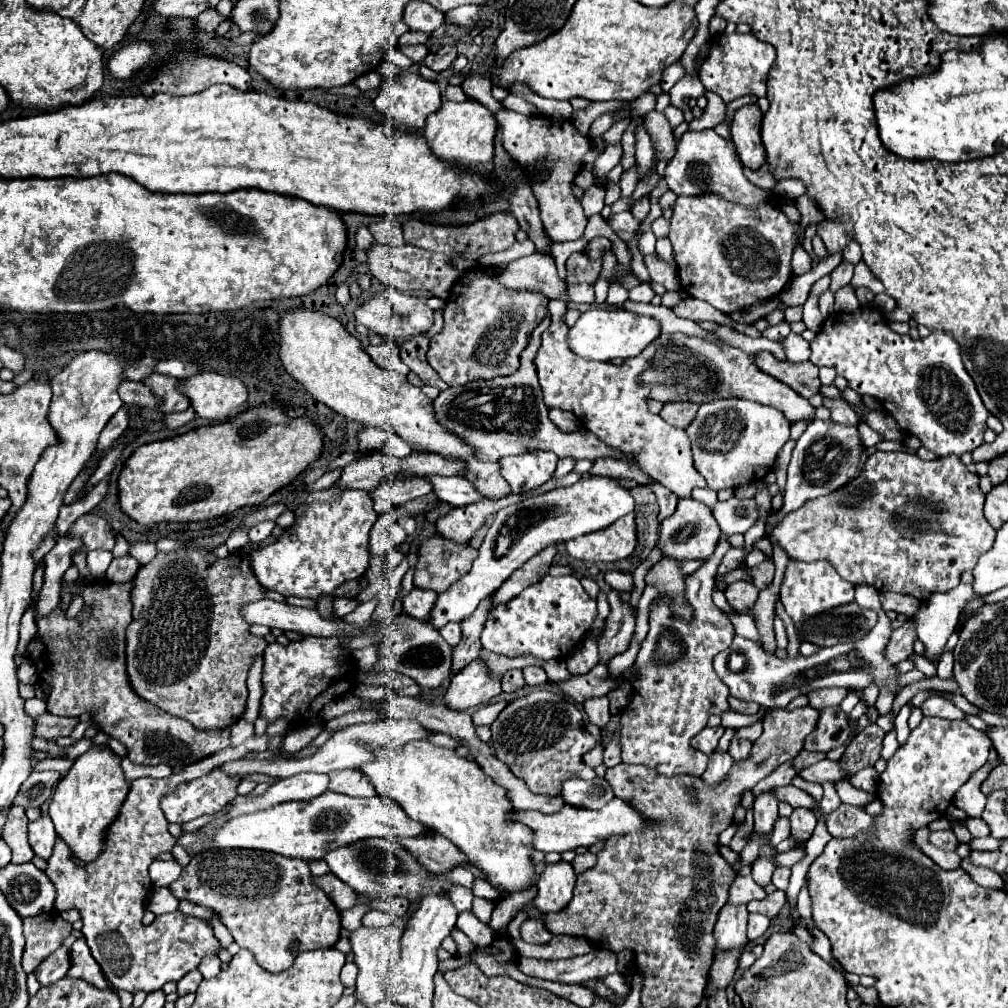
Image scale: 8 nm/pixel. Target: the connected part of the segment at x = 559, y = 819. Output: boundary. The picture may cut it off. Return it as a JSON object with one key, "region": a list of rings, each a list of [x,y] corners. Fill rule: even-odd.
{"region":[[[613,798],[601,810],[583,810],[583,808],[573,808],[573,806],[563,806],[555,814],[513,810],[509,818],[513,822],[521,822],[533,830],[531,848],[541,850],[541,852],[565,852],[565,850],[575,850],[579,846],[589,848],[591,844],[605,840],[611,834],[631,834],[645,826],[645,820],[629,804],[625,804],[623,800],[617,800],[617,798]]]}

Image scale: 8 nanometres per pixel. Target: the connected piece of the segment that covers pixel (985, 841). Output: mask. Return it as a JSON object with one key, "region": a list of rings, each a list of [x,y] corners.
{"region":[[[987,836],[987,838],[977,838],[973,840],[969,846],[971,850],[997,850],[999,848],[1000,841],[993,838],[993,836]]]}

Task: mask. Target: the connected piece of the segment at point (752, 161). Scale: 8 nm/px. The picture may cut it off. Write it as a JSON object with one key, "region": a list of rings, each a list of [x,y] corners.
{"region":[[[757,104],[739,108],[729,124],[731,140],[737,148],[737,156],[743,166],[757,170],[765,164],[765,148],[761,144],[761,120],[763,114]]]}

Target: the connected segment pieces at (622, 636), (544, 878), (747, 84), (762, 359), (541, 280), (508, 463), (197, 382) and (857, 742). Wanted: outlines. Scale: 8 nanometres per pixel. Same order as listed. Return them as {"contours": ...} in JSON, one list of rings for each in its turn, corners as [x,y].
{"contours":[[[[609,592],[611,614],[607,616],[607,626],[603,636],[599,638],[599,664],[607,664],[613,656],[623,654],[629,648],[633,630],[635,630],[635,614],[631,606],[619,600],[619,592]]],[[[557,862],[549,864],[543,874],[539,876],[539,894],[533,900],[533,904],[541,912],[559,912],[563,910],[571,896],[573,896],[573,886],[575,886],[575,872],[569,862]]],[[[719,34],[711,38],[711,48],[699,66],[699,80],[709,92],[721,96],[723,102],[733,102],[741,96],[765,96],[767,94],[767,78],[769,70],[775,62],[775,48],[767,42],[757,40],[749,34]]],[[[759,352],[755,354],[755,364],[763,372],[781,380],[783,384],[787,384],[789,388],[793,388],[797,394],[805,398],[811,398],[813,394],[819,392],[819,386],[821,386],[817,376],[819,368],[813,362],[801,362],[801,364],[795,364],[789,360],[779,362],[771,352]]],[[[531,254],[503,266],[503,272],[495,278],[499,284],[517,290],[543,292],[549,298],[559,298],[569,302],[567,284],[557,278],[555,260],[549,254]]],[[[543,450],[525,452],[519,456],[507,456],[499,460],[501,476],[511,484],[511,490],[515,494],[523,494],[551,480],[557,460],[559,458],[553,452],[543,452]]],[[[213,370],[179,380],[179,392],[189,398],[197,416],[217,422],[227,420],[247,402],[247,388],[239,378]]],[[[869,724],[863,732],[859,732],[847,746],[843,758],[839,764],[849,772],[863,770],[867,766],[873,766],[879,760],[881,752],[881,742],[883,742],[885,732],[877,724]]]]}

